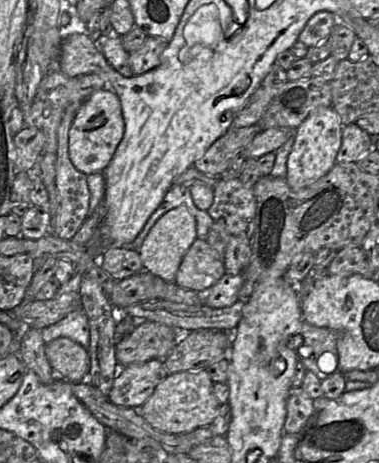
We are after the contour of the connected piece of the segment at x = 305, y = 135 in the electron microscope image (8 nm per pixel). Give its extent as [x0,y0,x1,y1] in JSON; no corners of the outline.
[285,107,344,189]

